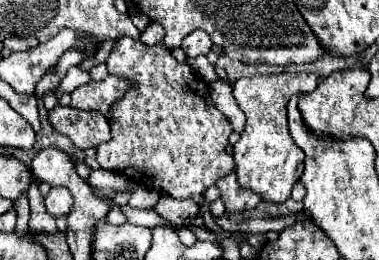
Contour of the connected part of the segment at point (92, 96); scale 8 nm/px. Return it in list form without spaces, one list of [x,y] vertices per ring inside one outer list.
[[[108,76],[104,82],[90,82],[76,88],[72,92],[70,106],[82,110],[100,110],[104,116],[108,116],[108,108],[112,102],[124,96],[124,90],[128,90],[128,82],[124,82],[124,78]]]

